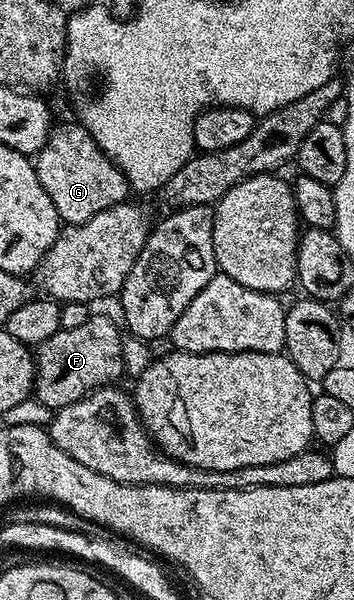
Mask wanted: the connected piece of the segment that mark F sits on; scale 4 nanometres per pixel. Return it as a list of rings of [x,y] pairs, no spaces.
[[[89,315],[82,326],[74,326],[74,330],[61,328],[46,342],[35,349],[36,382],[35,399],[53,410],[65,408],[90,395],[95,388],[106,388],[117,383],[120,375],[125,375],[123,362],[124,340],[120,332],[122,328],[108,316]]]

